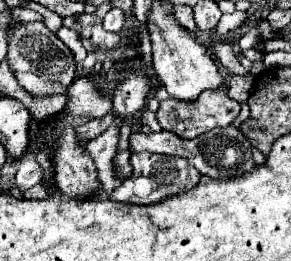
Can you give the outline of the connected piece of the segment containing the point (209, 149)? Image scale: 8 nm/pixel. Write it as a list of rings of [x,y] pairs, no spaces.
[[[220,128],[220,130],[212,130],[210,134],[202,134],[194,140],[182,140],[178,138],[176,134],[168,132],[168,130],[162,130],[162,132],[150,132],[150,134],[144,134],[144,132],[132,132],[130,134],[130,150],[132,152],[158,152],[158,154],[178,154],[178,156],[184,156],[192,162],[192,166],[204,174],[204,176],[210,176],[210,178],[230,178],[230,176],[236,176],[236,174],[244,174],[248,170],[254,170],[254,160],[252,160],[252,146],[250,142],[244,138],[244,134],[238,130],[238,128]]]

